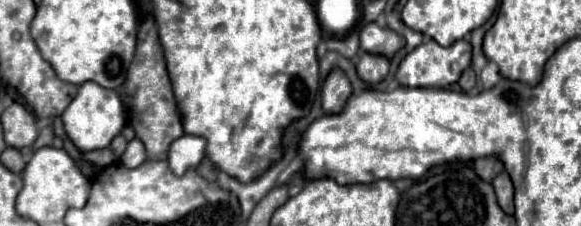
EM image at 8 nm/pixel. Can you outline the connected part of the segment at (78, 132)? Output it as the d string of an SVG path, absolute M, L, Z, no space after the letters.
M87 81L79 87L77 97L69 103L69 107L61 115L65 131L73 145L81 151L95 151L95 149L105 149L113 141L117 133L125 127L125 109L121 103L121 97L115 89L105 89L93 81Z

